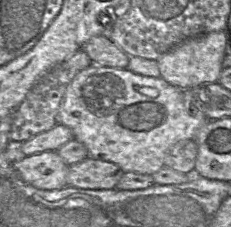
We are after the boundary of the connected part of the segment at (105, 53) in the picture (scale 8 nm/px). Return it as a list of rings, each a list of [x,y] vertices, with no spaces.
[[[104,36],[92,37],[81,49],[99,66],[125,69],[129,64],[130,56]]]

